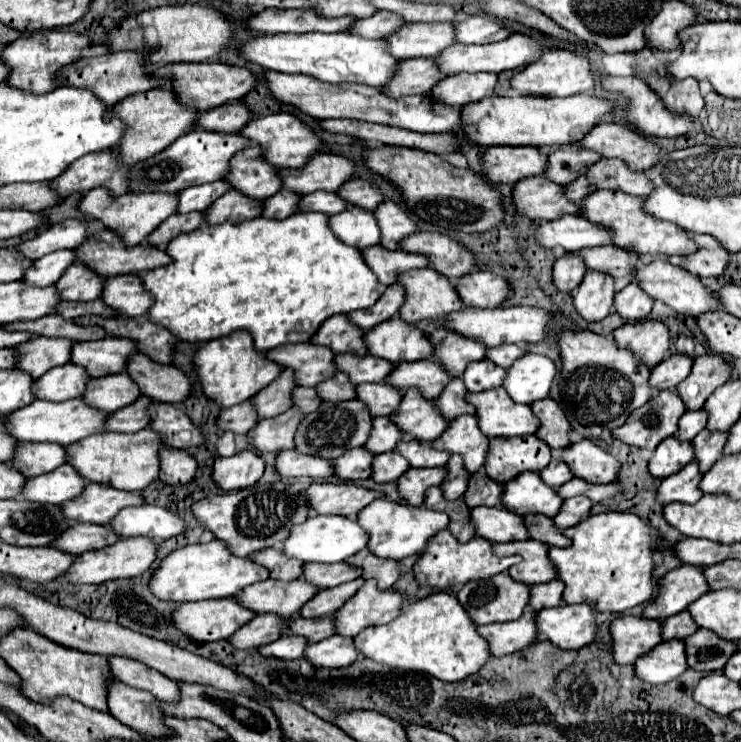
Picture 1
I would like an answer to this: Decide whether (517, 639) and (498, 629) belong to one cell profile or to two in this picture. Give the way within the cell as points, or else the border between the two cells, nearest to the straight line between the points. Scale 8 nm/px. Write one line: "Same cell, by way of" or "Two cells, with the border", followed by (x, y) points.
Same cell, by way of (507, 633)

